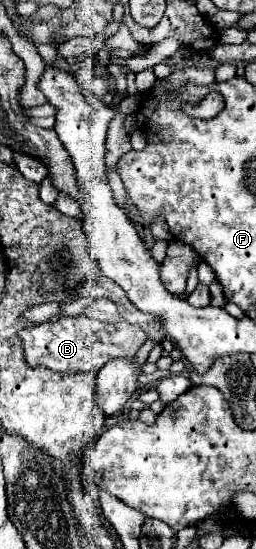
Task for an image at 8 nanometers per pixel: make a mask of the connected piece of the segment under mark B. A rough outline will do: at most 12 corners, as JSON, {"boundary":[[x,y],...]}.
{"boundary":[[61,317],[19,331],[25,361],[57,373],[131,359],[145,331]]}

